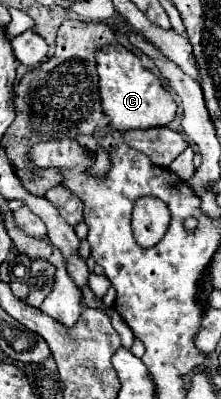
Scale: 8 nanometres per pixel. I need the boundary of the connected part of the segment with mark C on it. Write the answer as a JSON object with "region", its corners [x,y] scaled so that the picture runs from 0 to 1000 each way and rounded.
{"region":[[[493,110],[439,130],[448,180],[448,241],[493,316],[520,331],[747,321],[801,281],[801,261],[738,206],[665,170],[647,170],[629,140],[557,120],[548,110]]]}

